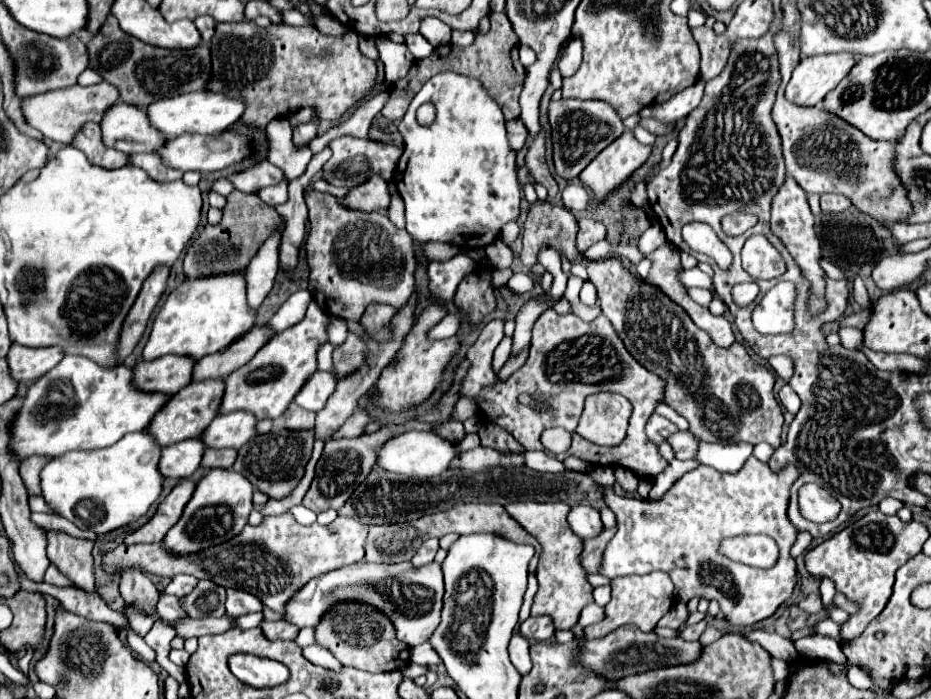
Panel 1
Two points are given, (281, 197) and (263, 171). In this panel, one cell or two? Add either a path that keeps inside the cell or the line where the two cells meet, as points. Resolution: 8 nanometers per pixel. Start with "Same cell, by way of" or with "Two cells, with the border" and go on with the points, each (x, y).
Two cells, with the border (257, 194), (260, 190), (263, 190), (265, 187), (272, 186), (272, 184), (280, 183), (280, 180), (283, 180), (285, 177)

